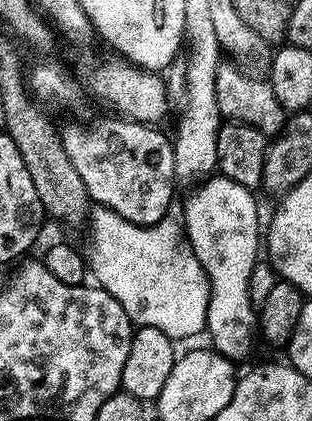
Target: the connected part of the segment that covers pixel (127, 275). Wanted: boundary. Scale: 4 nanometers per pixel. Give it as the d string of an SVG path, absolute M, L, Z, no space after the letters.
M97 206L87 217L88 228L87 264L92 279L123 306L134 325L163 330L174 342L206 331L209 275L187 247L178 221L166 218L158 224L136 224L115 210Z

